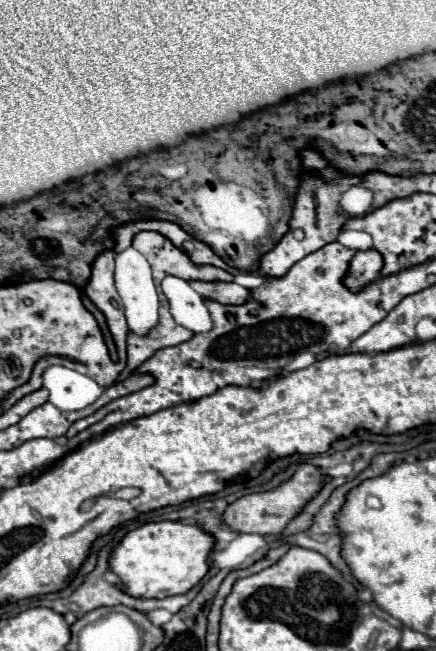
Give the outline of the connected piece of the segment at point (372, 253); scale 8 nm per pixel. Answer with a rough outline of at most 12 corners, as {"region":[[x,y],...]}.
{"region":[[359,250],[345,286],[361,290],[381,276],[381,252]]}

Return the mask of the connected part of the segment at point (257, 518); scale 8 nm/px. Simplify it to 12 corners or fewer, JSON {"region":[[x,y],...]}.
{"region":[[299,464],[269,492],[241,496],[221,520],[245,534],[279,534],[323,486]]}

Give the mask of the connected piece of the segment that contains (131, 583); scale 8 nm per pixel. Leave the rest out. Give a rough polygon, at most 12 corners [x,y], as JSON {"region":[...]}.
{"region":[[149,522],[109,554],[137,598],[189,592],[213,538],[197,524]]}

